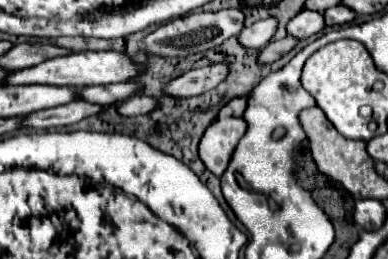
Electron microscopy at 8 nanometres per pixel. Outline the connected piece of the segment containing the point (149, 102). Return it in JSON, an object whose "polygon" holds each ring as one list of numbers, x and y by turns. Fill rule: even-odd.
{"polygon":[[133,96,131,100,125,100,117,110,123,116,139,116,139,114,149,114,155,108,159,108,159,102,153,96]]}

